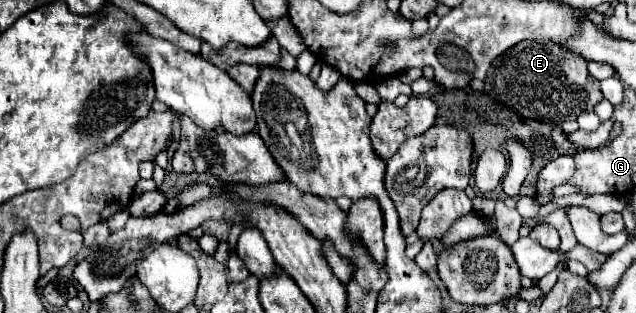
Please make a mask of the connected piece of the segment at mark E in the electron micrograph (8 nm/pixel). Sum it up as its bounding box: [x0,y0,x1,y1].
[484,42,604,124]

